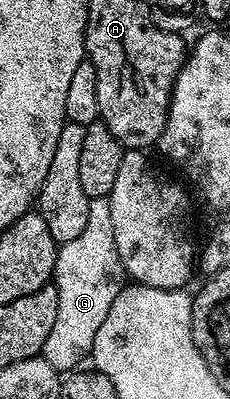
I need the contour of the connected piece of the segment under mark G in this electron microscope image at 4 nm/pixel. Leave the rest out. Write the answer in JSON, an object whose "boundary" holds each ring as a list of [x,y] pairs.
{"boundary":[[[108,198],[90,199],[87,225],[75,241],[67,241],[57,248],[52,286],[59,293],[59,309],[55,312],[55,326],[43,345],[41,355],[59,373],[69,373],[86,362],[95,345],[95,333],[107,317],[115,297],[127,285],[125,266],[115,249],[115,229],[111,229],[111,205]]]}

